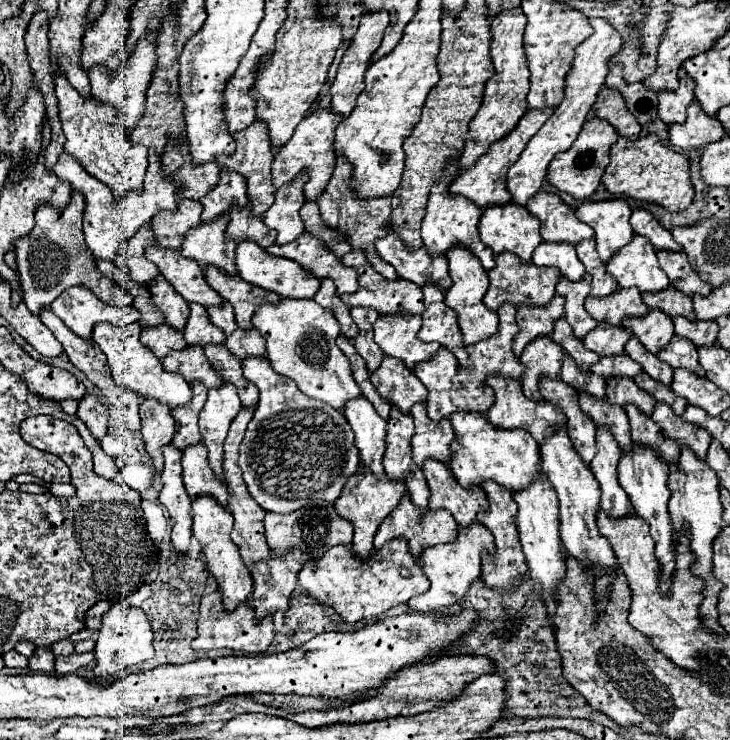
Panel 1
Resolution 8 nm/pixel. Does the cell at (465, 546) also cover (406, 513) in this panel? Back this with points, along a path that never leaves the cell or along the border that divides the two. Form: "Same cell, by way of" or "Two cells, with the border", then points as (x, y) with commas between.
Two cells, with the border (419, 560), (421, 554), (423, 554), (423, 552), (426, 552), (427, 548), (431, 548), (431, 546), (455, 543), (458, 536), (458, 527)

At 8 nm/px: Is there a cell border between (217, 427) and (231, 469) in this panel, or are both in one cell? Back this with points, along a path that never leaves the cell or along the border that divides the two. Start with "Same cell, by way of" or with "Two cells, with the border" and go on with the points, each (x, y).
Two cells, with the border (226, 483), (223, 470), (224, 443), (235, 416), (244, 407)

